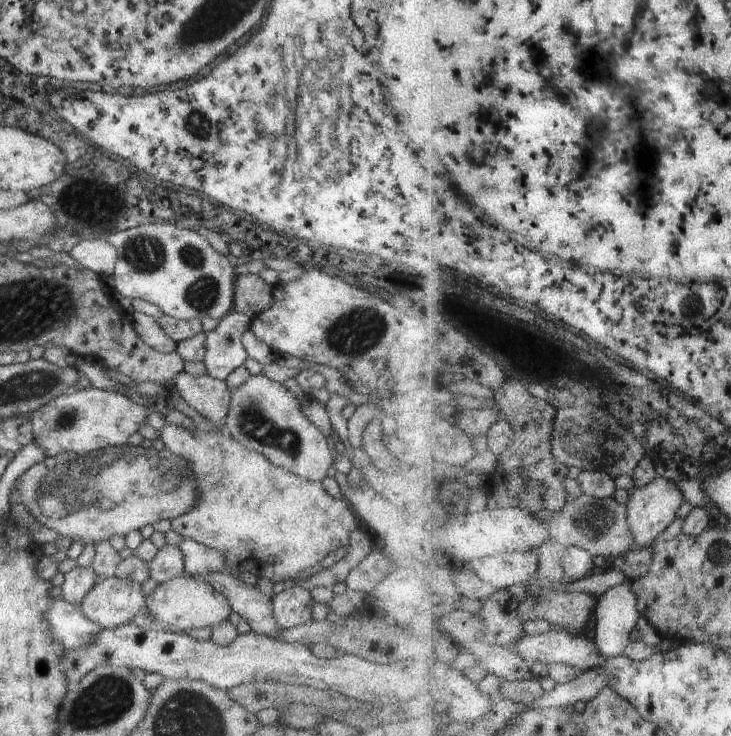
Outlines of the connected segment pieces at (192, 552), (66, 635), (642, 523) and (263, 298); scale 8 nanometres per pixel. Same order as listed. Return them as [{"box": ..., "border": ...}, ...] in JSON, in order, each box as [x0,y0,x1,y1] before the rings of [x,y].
[{"box":[177,539,228,576],"border":[[[184,539],[177,546],[184,558],[184,570],[190,575],[206,576],[213,572],[220,574],[228,566],[222,552],[194,540]]]},{"box":[44,599,104,650],"border":[[[54,599],[48,612],[44,614],[44,620],[48,622],[50,636],[68,650],[88,648],[94,644],[96,636],[104,632],[102,626],[94,624],[94,620],[84,616],[80,606],[72,606],[64,599]]]},{"box":[628,478,686,547],"border":[[[656,478],[652,484],[631,491],[628,501],[628,522],[636,538],[636,547],[654,546],[660,534],[679,517],[684,502],[686,500],[680,488],[667,478]]]},{"box":[232,274,274,318],"border":[[[238,274],[236,284],[234,284],[232,311],[248,314],[253,318],[264,310],[268,310],[272,306],[274,287],[256,274]]]}]

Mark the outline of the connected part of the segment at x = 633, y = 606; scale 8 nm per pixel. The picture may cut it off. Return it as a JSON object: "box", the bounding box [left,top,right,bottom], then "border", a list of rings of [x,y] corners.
{"box":[594,581,643,656],"border":[[[631,581],[604,592],[594,611],[595,636],[600,650],[606,656],[625,654],[632,642],[632,632],[643,617],[639,610],[639,597]]]}

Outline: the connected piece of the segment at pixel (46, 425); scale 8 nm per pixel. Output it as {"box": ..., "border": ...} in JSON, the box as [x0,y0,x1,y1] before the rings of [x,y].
{"box":[29,387,149,456],"border":[[[90,387],[79,389],[74,394],[58,396],[44,404],[40,410],[29,416],[34,432],[33,441],[42,448],[46,456],[60,452],[87,455],[100,448],[119,447],[126,444],[131,435],[148,425],[149,410],[116,391]]]}

